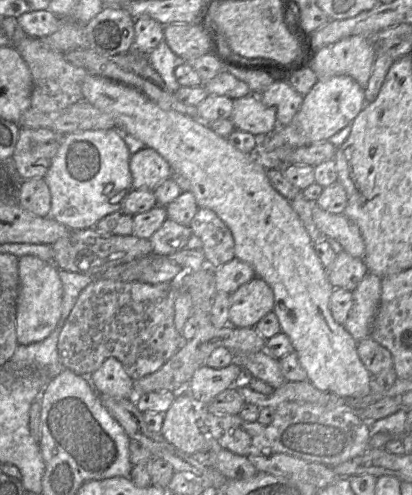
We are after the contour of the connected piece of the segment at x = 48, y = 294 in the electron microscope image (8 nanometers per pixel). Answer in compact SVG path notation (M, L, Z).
M32 255L19 257L19 277L16 337L18 345L29 345L44 340L56 328L62 313L63 286L57 266Z

